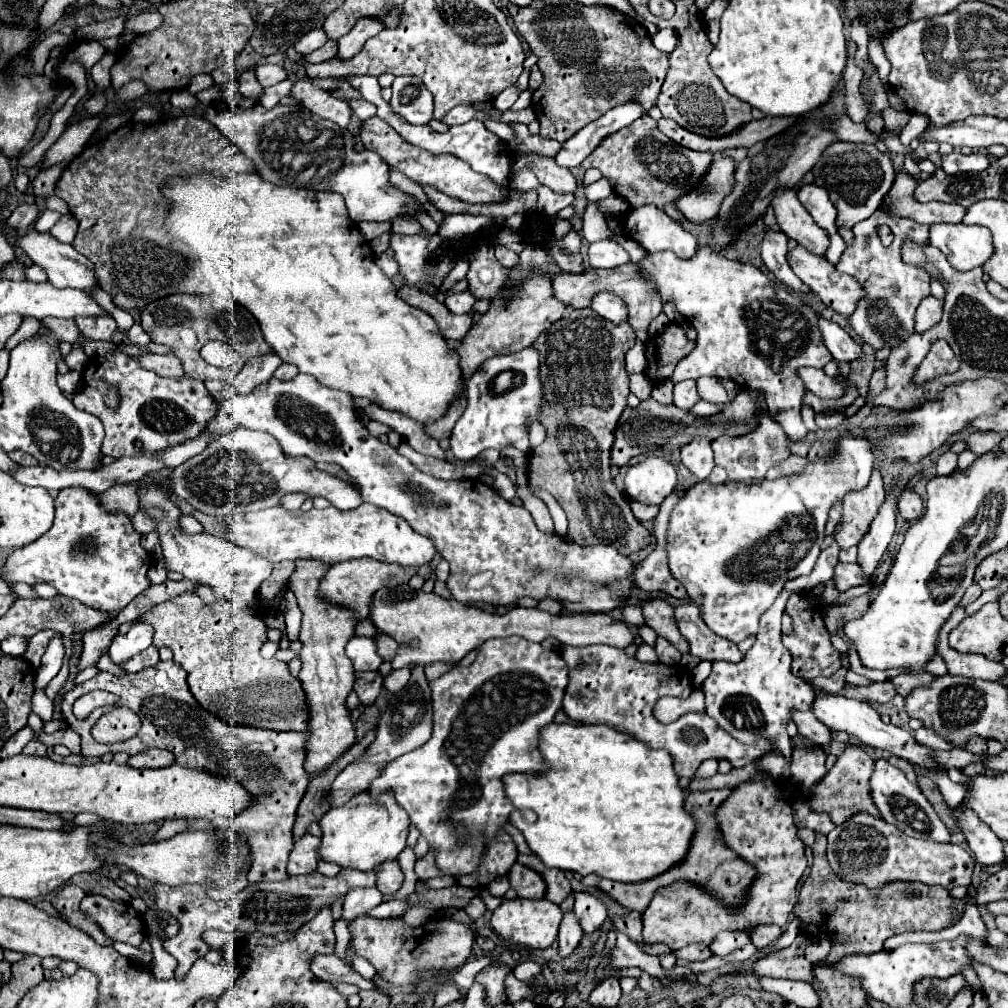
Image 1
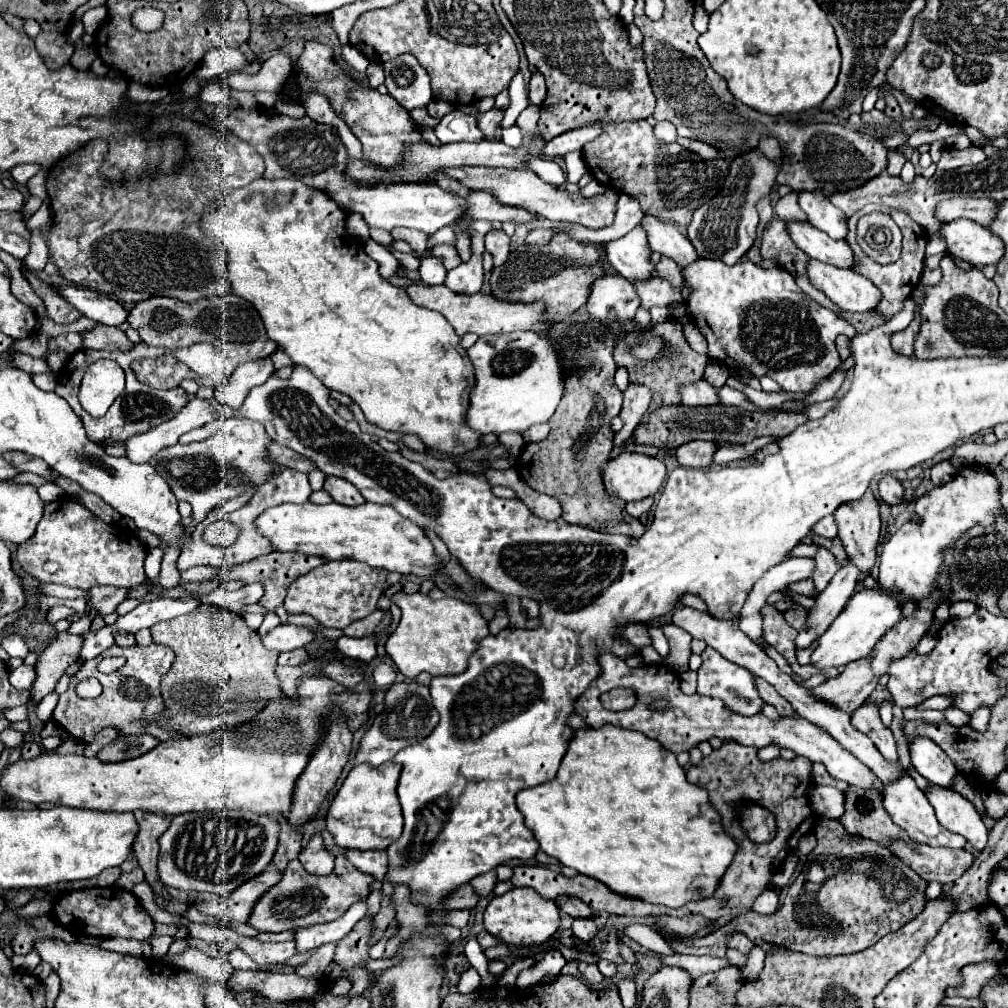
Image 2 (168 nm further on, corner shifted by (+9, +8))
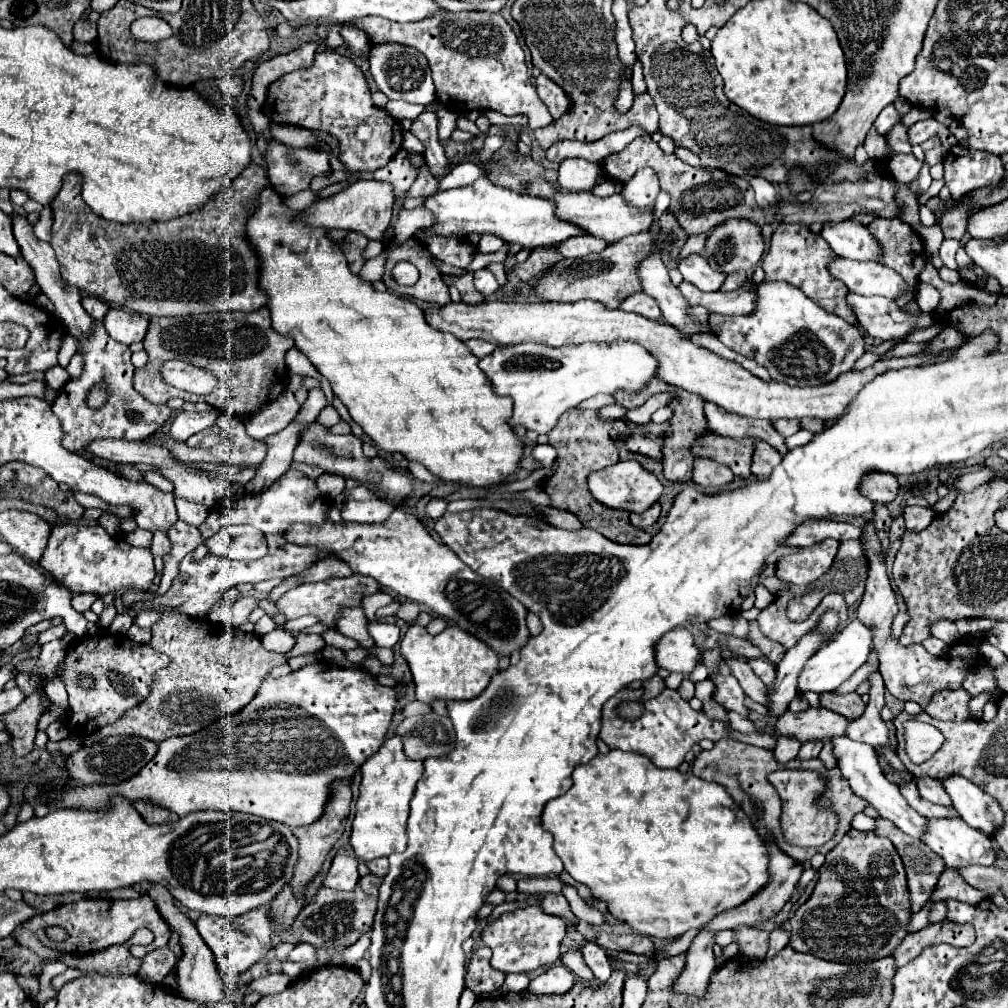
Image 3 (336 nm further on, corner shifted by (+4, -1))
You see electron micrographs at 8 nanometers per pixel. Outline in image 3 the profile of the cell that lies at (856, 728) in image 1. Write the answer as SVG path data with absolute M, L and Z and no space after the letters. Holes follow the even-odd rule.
M949 776L943 780L947 794L951 796L953 808L961 814L961 818L975 830L993 836L1001 830L1003 812L987 792L973 786L963 776Z

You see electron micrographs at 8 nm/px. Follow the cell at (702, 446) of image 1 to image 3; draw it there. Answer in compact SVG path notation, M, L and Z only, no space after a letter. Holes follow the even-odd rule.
M697 458L693 468L693 482L701 488L721 488L733 482L733 472L711 458Z

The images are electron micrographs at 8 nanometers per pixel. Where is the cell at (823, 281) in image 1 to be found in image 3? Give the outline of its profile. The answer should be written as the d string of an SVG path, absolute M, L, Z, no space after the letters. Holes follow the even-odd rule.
M849 292L847 302L865 332L883 342L903 342L913 330L925 330L937 322L937 318L927 312L907 312L893 300L881 296L865 298Z

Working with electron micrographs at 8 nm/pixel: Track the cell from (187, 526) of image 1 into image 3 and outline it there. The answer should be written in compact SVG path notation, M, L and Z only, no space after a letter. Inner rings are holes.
M175 496L175 506L177 506L179 518L183 522L191 524L191 526L199 526L207 518L207 514L209 514L209 510L201 508L201 504L189 504L189 500L181 500L177 496Z

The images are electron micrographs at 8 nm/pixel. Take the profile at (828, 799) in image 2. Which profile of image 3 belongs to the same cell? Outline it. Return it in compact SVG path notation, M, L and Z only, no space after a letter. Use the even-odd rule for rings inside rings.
M857 814L853 818L853 828L857 828L857 830L875 830L875 820L867 814Z

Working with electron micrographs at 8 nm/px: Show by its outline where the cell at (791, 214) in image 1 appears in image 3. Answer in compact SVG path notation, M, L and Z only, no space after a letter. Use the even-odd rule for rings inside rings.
M835 258L829 264L829 270L835 278L845 282L851 292L861 296L885 296L889 300L897 300L897 296L903 296L909 290L905 280L895 270L879 262Z

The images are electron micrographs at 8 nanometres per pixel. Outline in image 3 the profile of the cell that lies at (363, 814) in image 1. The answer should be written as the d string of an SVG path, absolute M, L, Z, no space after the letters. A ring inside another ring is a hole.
M395 734L377 754L367 758L361 766L361 788L357 800L357 814L353 818L351 846L359 860L369 862L373 858L391 856L393 852L403 852L407 848L405 824L409 818L409 802L413 798L413 788L423 776L423 762L409 760L403 752L403 740Z

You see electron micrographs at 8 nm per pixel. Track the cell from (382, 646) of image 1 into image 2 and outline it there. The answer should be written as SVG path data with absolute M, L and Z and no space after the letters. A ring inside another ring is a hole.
M374 611L372 615L360 619L360 621L354 621L352 625L348 625L344 629L344 635L350 635L350 637L368 637L374 633L374 629L380 625L380 621L384 619L384 613L382 611Z

